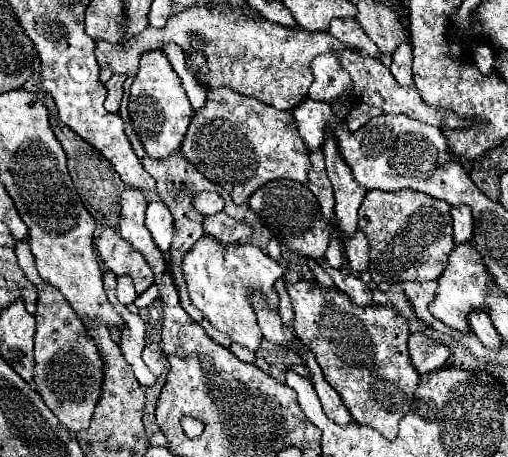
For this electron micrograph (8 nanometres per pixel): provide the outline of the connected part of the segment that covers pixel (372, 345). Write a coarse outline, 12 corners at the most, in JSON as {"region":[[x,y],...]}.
{"region":[[286,281],[296,339],[388,441],[420,375],[392,305]]}

